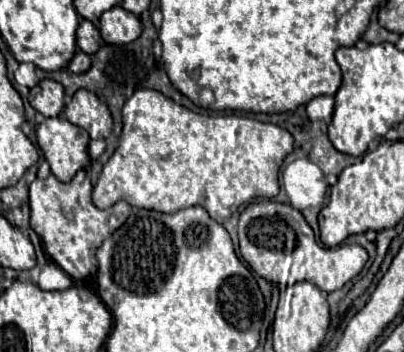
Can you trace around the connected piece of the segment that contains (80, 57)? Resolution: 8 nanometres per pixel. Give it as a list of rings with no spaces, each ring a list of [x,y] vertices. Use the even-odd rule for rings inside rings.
[[[77,52],[77,54],[73,56],[73,60],[69,62],[69,70],[75,72],[75,74],[89,70],[89,66],[91,66],[91,58],[89,58],[85,52]]]

